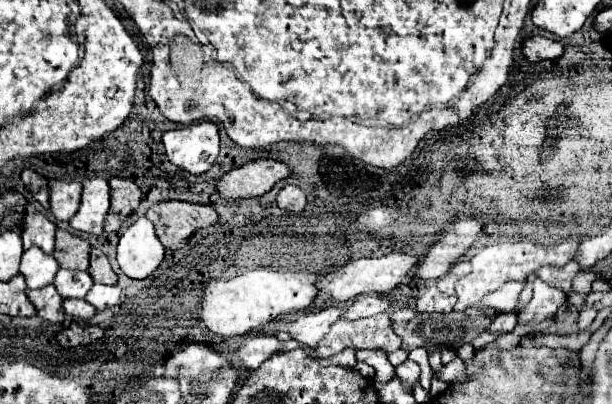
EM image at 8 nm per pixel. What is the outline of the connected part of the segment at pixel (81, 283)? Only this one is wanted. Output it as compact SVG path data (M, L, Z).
M61 268L55 276L55 288L63 298L85 298L91 286L93 280L89 272L71 272Z

